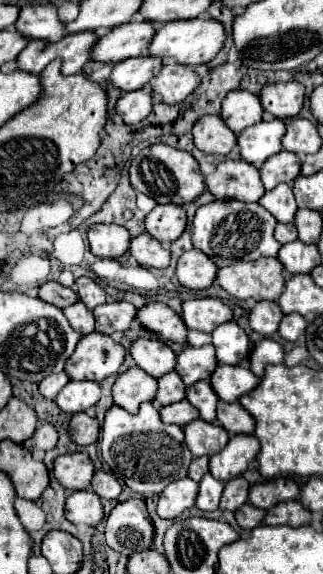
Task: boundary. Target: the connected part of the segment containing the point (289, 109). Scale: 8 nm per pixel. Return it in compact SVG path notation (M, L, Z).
M296 80L284 84L268 84L262 90L260 102L266 112L280 120L294 118L304 106L304 86L300 86Z

